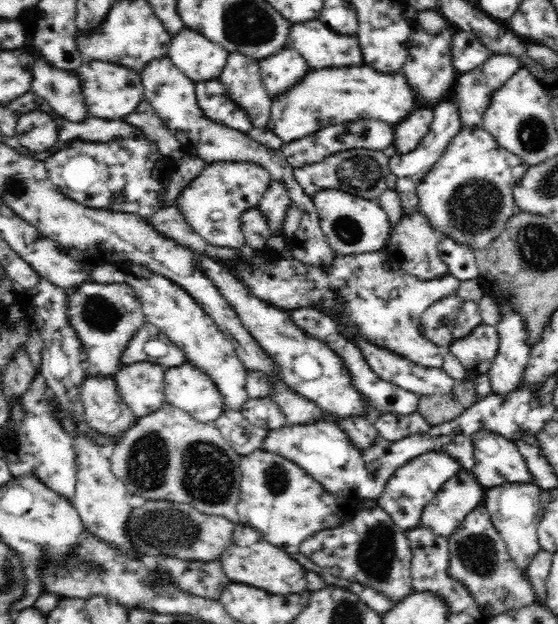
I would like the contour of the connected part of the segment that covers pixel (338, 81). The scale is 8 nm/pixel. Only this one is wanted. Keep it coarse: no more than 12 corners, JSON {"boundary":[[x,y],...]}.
{"boundary":[[310,70],[272,98],[289,143],[338,122],[419,107],[403,73]]}

